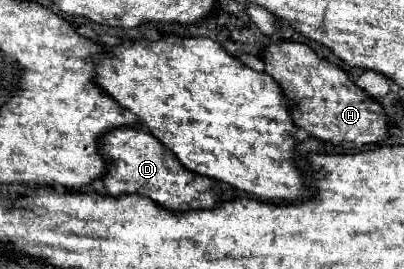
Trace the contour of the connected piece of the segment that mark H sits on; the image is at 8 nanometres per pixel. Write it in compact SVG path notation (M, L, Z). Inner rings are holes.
M268 42L260 58L264 60L264 72L280 84L294 124L310 136L340 148L360 148L388 138L388 118L382 106L350 82L338 66L318 58L310 46L300 42Z

